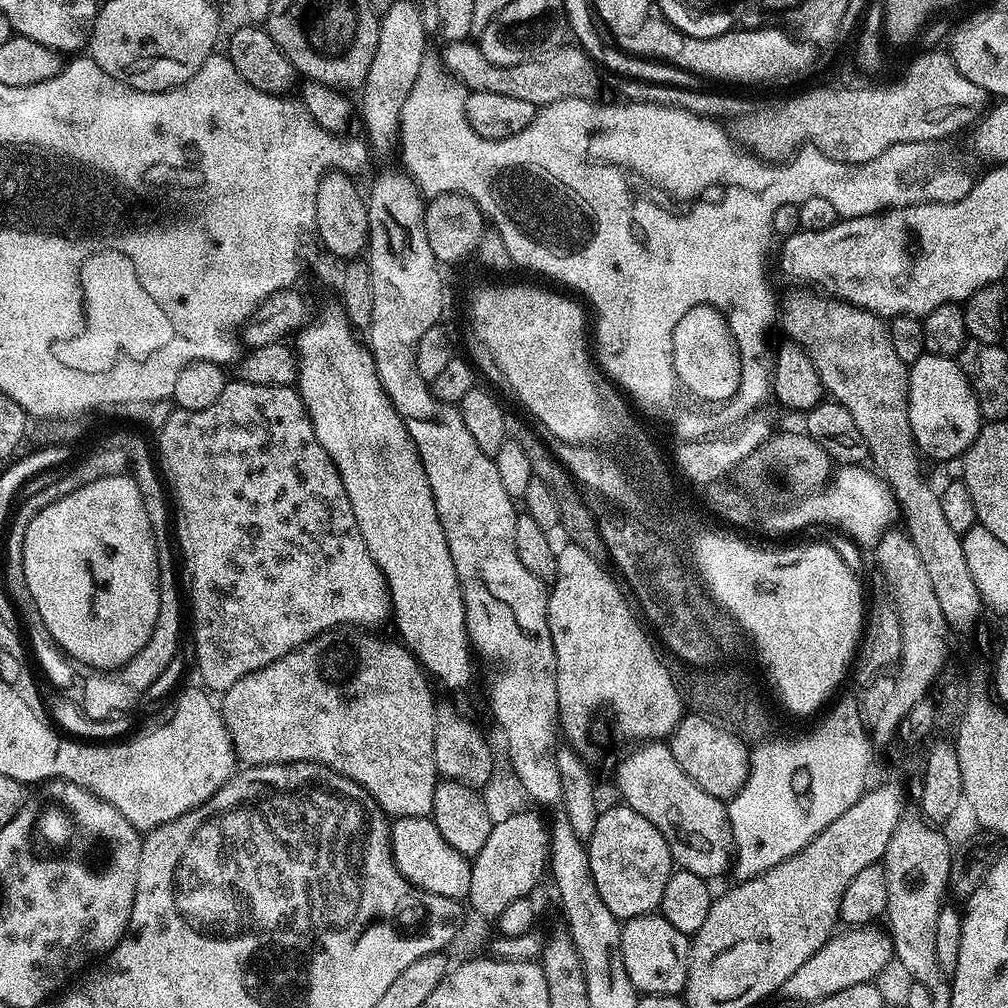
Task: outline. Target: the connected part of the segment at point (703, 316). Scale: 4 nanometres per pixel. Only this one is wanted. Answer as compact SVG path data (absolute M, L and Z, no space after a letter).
M699 304L682 314L674 326L672 364L677 381L701 401L725 403L739 390L741 356L727 317L710 304Z

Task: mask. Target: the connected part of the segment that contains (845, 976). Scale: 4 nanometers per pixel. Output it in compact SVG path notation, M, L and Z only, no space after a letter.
M848 926L837 931L818 949L790 978L786 978L782 996L788 1000L801 1000L808 1006L815 1006L822 998L846 990L846 986L873 983L876 975L894 960L892 937L880 926Z

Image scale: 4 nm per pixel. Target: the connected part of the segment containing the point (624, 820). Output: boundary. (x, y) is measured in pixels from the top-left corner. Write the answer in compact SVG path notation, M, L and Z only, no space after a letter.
M617 803L617 808L605 807L594 826L594 834L586 842L590 858L590 874L594 874L594 886L602 894L610 914L623 922L655 913L662 902L662 890L672 876L674 865L666 838L642 814Z

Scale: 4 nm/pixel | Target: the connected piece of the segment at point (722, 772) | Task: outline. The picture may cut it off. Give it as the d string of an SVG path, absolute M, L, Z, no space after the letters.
M688 714L681 719L670 737L674 762L686 770L686 774L706 794L722 801L730 801L742 790L748 780L750 748L735 731L721 726L705 715Z

